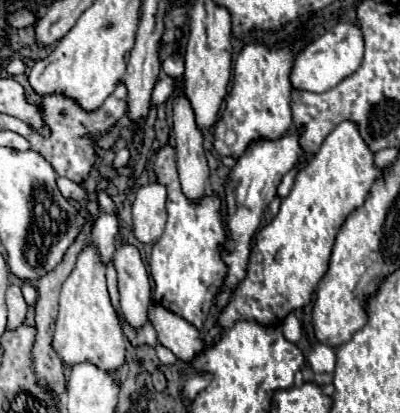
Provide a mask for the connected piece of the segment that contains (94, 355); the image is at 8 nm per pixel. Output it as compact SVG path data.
M86 245L78 253L76 265L60 289L60 311L52 347L68 365L90 361L104 371L116 371L124 363L124 333L120 319L110 303L104 263L98 257L98 249L94 245Z

